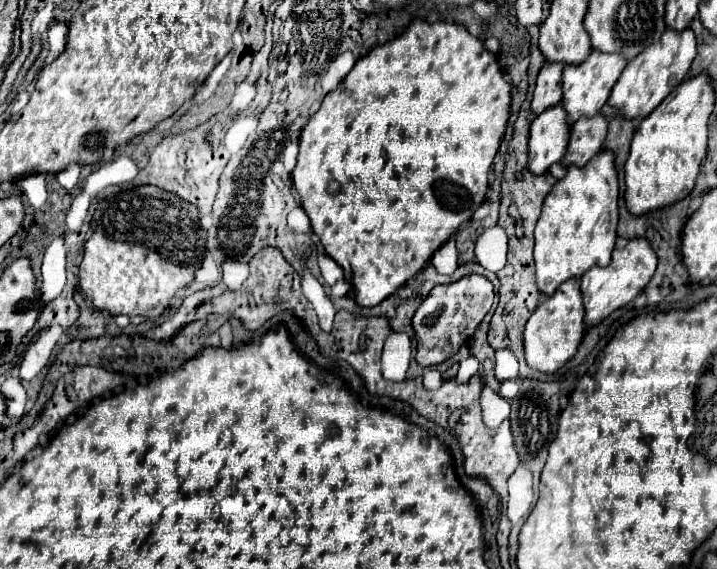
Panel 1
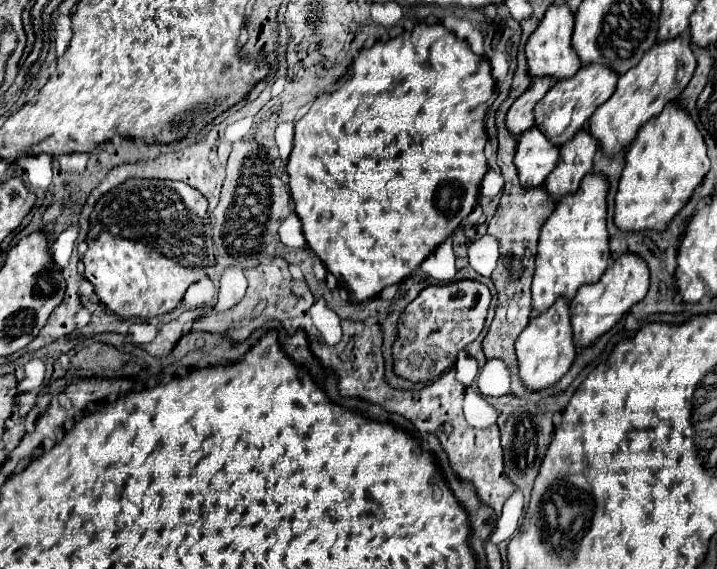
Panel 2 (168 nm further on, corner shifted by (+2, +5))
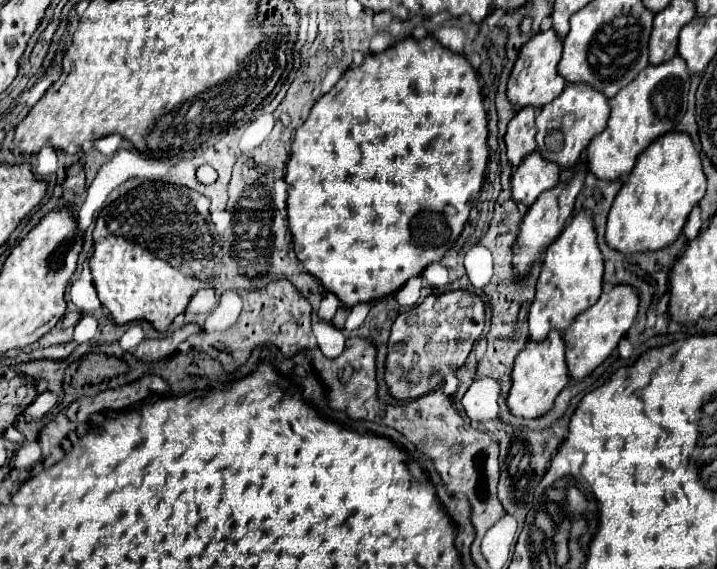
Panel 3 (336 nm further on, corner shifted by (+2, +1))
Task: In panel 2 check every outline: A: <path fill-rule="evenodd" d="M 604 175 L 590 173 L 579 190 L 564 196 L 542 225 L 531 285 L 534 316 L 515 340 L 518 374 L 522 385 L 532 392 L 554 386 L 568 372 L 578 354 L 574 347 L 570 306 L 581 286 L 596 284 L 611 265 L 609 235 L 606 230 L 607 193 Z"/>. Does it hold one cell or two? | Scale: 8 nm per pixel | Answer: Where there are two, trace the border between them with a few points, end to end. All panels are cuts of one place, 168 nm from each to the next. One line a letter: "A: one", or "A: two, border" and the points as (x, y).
A: two, border (568, 301), (563, 297), (558, 297), (550, 307), (534, 315)

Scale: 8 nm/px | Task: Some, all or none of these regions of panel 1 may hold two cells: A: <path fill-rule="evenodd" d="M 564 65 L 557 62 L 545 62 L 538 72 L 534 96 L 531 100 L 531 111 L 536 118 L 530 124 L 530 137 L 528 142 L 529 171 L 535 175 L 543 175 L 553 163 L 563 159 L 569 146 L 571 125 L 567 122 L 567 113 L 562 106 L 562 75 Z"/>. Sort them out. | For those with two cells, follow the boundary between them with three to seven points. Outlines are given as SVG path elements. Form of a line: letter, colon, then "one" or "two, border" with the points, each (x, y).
A: two, border (560, 103), (558, 102), (544, 109), (536, 116)

